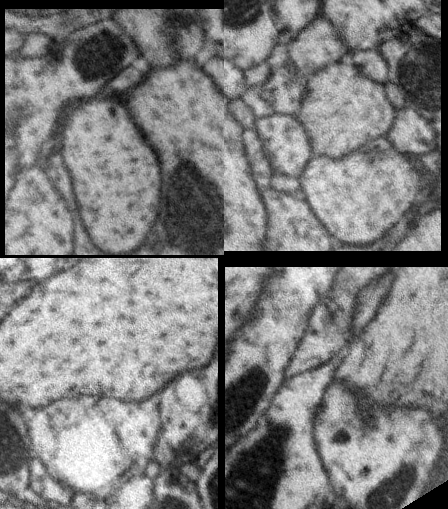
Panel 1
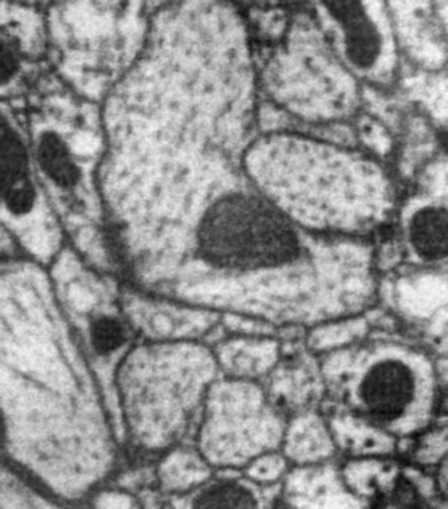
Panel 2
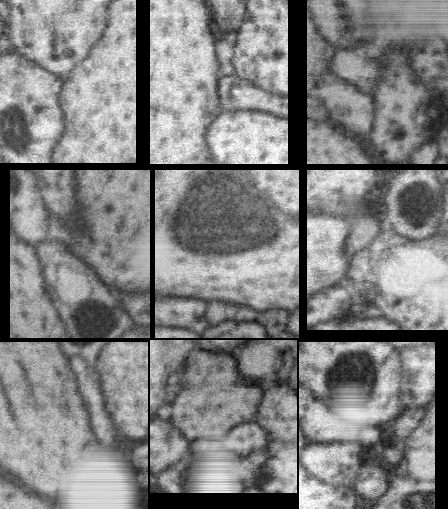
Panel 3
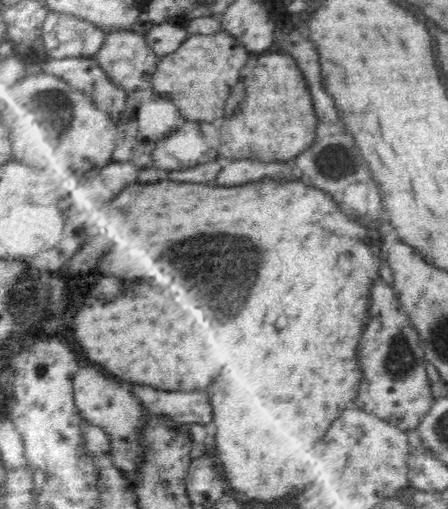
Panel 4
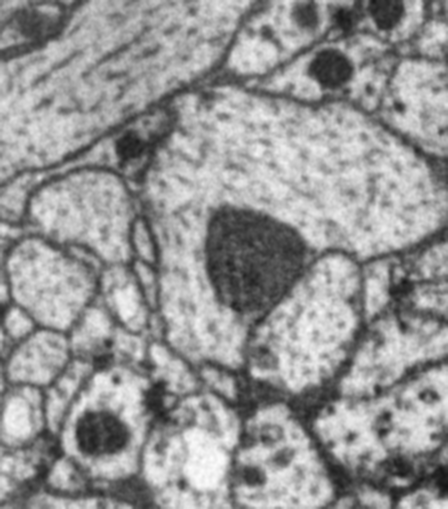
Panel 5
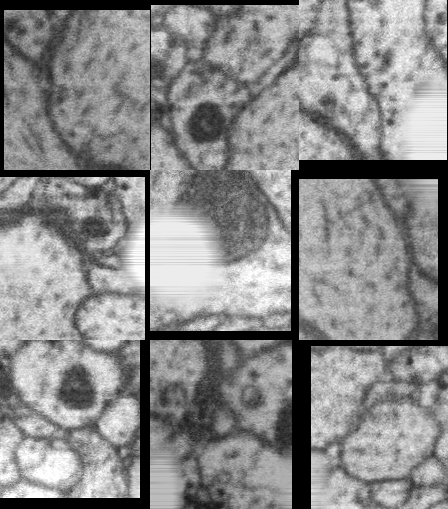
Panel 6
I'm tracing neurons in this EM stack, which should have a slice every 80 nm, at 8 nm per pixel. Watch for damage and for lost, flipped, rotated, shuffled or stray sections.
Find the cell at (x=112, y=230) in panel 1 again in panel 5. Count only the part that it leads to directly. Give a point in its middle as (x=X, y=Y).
(x=300, y=347)

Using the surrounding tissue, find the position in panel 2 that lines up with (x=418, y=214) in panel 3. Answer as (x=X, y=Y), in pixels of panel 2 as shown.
(x=433, y=239)

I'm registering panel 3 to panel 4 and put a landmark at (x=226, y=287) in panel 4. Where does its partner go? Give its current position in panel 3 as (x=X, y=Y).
(x=202, y=202)

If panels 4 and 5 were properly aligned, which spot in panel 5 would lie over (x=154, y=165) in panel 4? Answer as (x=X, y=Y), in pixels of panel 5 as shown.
(x=145, y=326)

